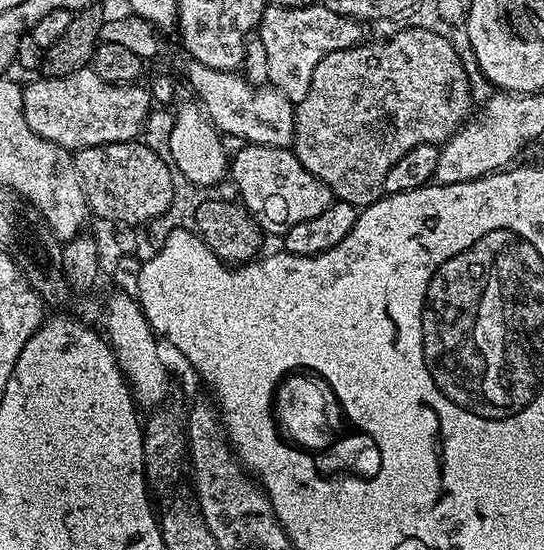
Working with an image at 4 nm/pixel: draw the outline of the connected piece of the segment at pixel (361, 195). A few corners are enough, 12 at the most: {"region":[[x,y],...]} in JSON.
{"region":[[442,33],[334,50],[295,105],[298,162],[369,208],[406,150],[474,112]]}

